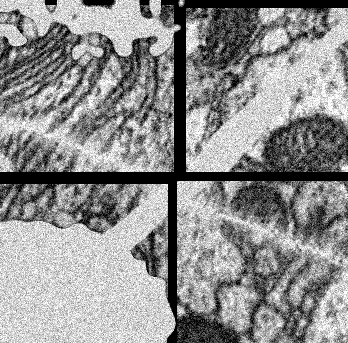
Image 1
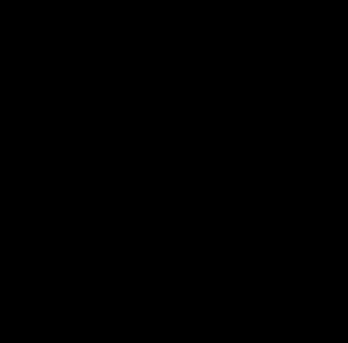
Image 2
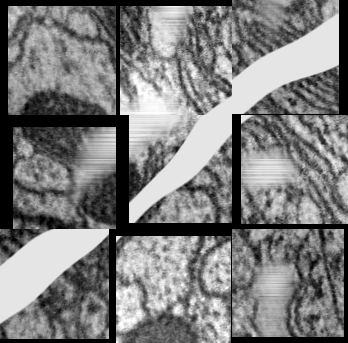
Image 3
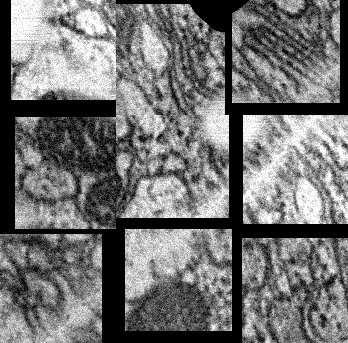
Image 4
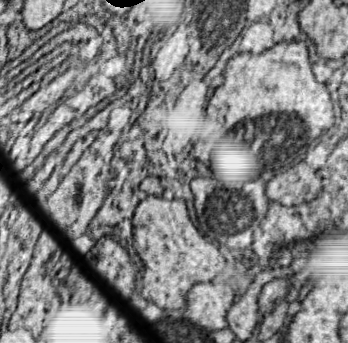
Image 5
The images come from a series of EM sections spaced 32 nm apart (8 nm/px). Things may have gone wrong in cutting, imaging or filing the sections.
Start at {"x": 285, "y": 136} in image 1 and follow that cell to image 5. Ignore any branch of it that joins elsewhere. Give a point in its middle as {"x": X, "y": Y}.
{"x": 271, "y": 109}

